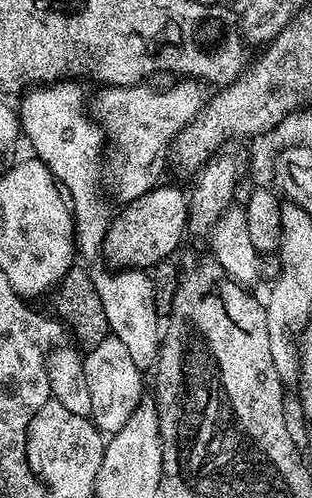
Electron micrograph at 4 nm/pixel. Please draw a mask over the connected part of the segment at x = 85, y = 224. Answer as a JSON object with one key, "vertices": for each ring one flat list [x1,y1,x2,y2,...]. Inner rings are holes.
{"vertices":[[60,81,28,90,17,112,22,138,31,142,34,158,45,163,71,198,78,254,98,256,113,218,105,190,105,131,89,114,89,95,87,99,79,83]]}

